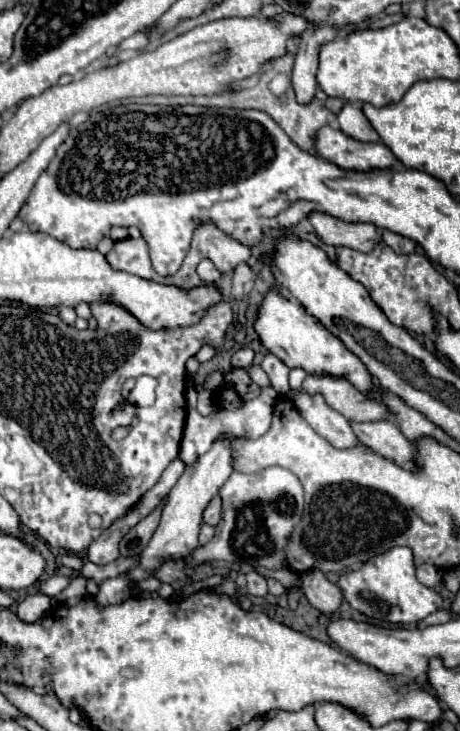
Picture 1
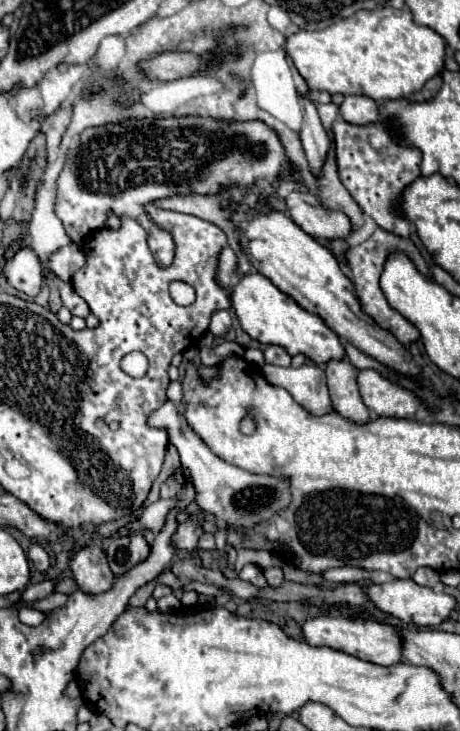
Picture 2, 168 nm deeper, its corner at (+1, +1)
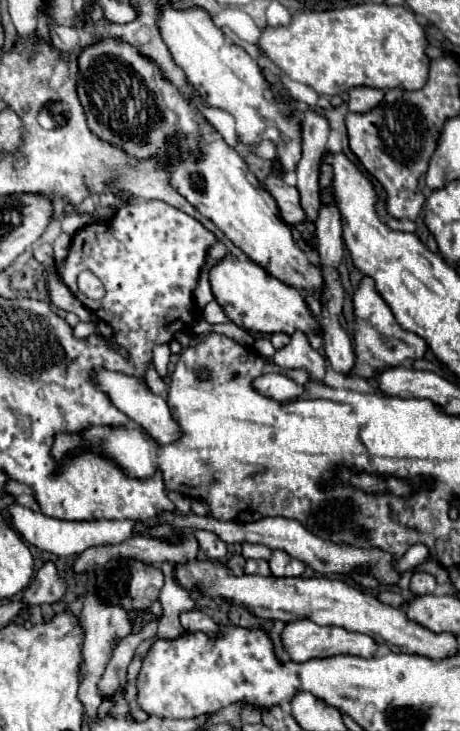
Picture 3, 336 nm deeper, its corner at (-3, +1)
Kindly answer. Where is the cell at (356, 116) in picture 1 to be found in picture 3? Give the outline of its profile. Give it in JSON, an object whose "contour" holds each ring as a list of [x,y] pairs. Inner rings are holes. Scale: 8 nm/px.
{"contour":[[[351,88],[349,90],[349,110],[351,112],[369,112],[383,100],[383,90],[377,88]]]}

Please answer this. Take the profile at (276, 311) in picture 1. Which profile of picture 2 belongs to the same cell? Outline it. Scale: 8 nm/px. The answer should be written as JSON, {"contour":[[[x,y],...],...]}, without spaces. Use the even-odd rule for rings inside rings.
{"contour":[[[249,272],[241,276],[241,280],[231,286],[231,308],[237,314],[241,328],[261,344],[279,344],[291,356],[305,354],[315,364],[323,364],[327,360],[345,358],[345,350],[337,338],[337,334],[317,316],[303,310],[289,294],[281,292],[259,272]]]}

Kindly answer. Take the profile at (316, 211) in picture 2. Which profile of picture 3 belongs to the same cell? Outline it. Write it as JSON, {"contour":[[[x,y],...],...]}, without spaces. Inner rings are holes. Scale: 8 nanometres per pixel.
{"contour":[[[269,176],[265,180],[265,186],[273,194],[273,198],[277,200],[281,216],[287,224],[297,226],[297,224],[307,222],[305,210],[301,206],[301,196],[299,196],[299,190],[295,186],[283,184],[283,178],[279,178],[279,176]]]}

